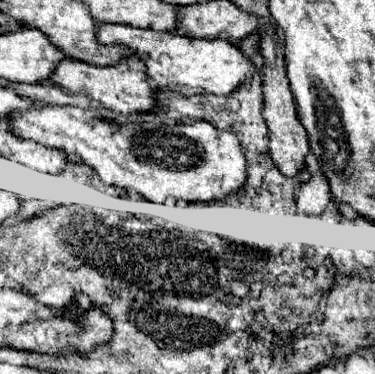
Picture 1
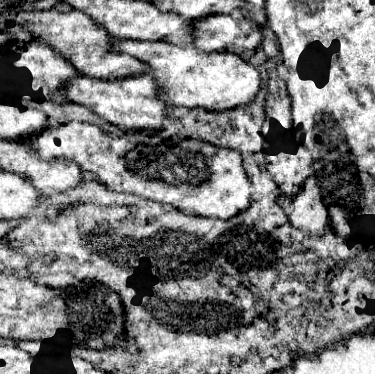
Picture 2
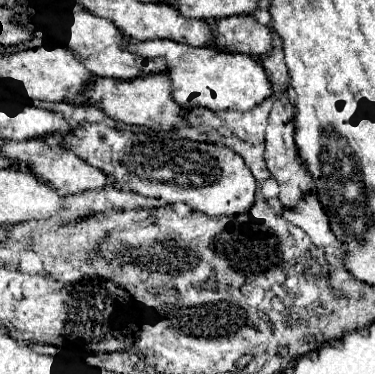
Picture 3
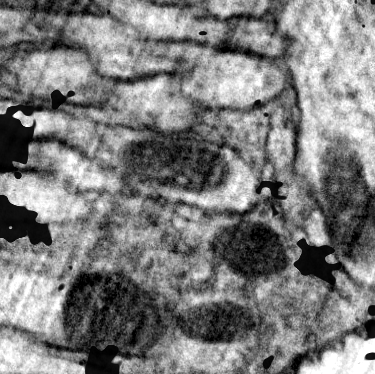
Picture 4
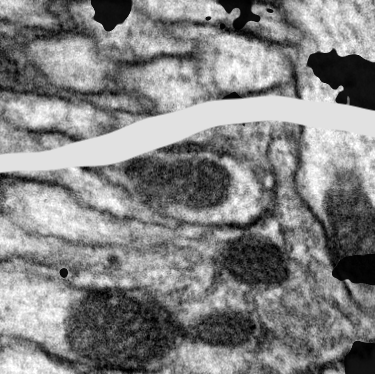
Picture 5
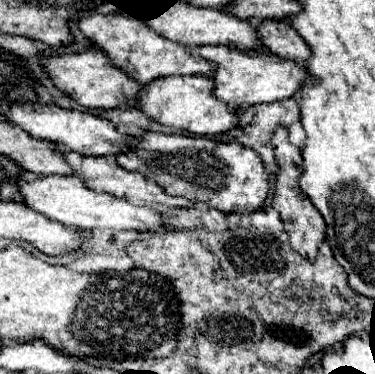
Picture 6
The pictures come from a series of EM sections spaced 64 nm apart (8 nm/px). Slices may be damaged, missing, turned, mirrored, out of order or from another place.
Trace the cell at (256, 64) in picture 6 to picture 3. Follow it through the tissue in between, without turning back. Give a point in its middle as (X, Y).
(210, 78)

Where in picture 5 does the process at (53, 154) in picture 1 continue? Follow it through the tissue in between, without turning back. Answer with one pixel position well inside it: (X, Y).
(88, 187)

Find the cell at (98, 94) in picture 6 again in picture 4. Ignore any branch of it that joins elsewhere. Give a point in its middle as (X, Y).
(63, 74)

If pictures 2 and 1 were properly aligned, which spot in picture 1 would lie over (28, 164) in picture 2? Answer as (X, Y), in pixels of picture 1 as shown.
(32, 147)

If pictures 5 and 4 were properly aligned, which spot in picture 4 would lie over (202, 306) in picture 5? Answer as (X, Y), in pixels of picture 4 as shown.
(202, 299)

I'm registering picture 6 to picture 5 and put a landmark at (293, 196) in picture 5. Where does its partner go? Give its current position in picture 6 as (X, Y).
(292, 184)

